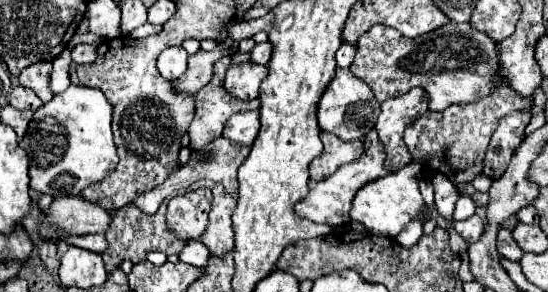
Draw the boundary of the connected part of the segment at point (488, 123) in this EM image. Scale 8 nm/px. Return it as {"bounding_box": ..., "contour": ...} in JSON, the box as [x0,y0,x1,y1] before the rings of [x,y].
{"bounding_box":[405,83,531,185],"contour":[[[507,83],[501,87],[501,91],[495,91],[487,99],[481,99],[479,103],[467,103],[467,105],[453,105],[441,113],[425,113],[421,115],[411,127],[405,131],[405,143],[413,155],[413,159],[427,157],[425,169],[443,173],[451,183],[459,185],[463,181],[473,181],[475,175],[483,169],[485,151],[489,145],[489,139],[493,131],[497,129],[497,123],[501,117],[505,117],[511,111],[521,111],[531,105],[529,99],[521,99]]]}

